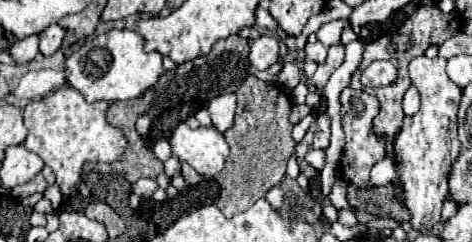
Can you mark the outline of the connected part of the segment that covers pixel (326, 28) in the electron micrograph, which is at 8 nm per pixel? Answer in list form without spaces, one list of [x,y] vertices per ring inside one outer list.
[[[332,20],[332,22],[324,24],[324,26],[316,32],[318,40],[320,40],[326,48],[330,48],[332,44],[336,44],[336,42],[338,42],[338,38],[340,38],[340,32],[342,32],[342,26],[344,26],[344,24],[346,24],[346,20]]]

